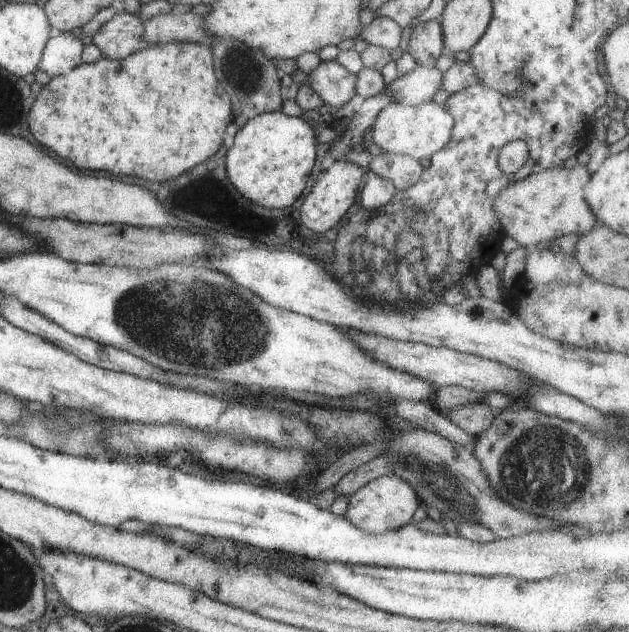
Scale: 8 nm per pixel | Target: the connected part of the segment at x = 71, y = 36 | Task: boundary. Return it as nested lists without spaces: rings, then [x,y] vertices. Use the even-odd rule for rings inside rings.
[[[63,31],[60,36],[51,38],[46,43],[39,69],[44,70],[51,78],[70,72],[83,62],[81,56],[84,46],[80,32]]]

